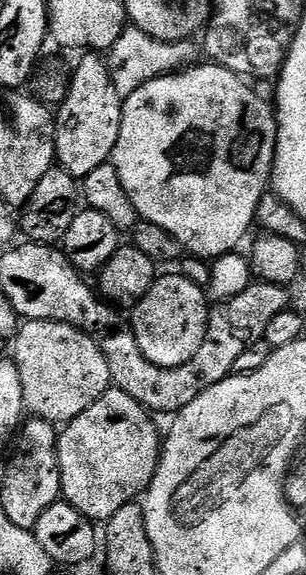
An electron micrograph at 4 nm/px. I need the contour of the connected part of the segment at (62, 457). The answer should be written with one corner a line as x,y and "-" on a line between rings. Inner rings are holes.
114,387
108,389
89,411
81,411
77,419
66,422
59,433
59,470
63,484
62,496
78,513
83,513
92,523
106,523
121,507
142,498
151,486
159,466
161,429
154,425
152,414
137,399

